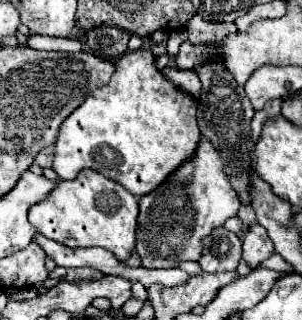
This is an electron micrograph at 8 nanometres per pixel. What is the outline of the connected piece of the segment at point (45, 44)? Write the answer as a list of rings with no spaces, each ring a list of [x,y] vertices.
[[[29,35],[27,47],[39,49],[39,51],[83,51],[81,41],[63,39],[63,37],[41,37],[41,35]]]

